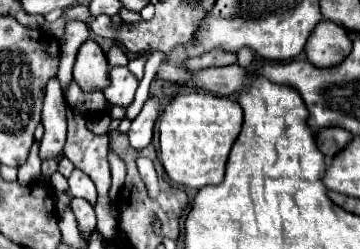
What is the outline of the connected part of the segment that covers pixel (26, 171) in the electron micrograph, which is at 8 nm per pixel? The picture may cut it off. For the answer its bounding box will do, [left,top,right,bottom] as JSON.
[18,141,40,185]

